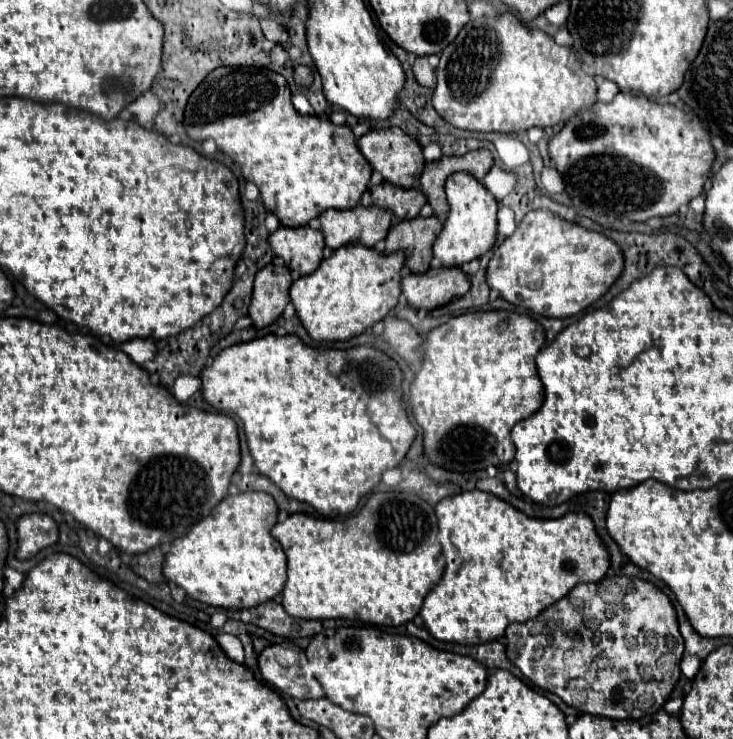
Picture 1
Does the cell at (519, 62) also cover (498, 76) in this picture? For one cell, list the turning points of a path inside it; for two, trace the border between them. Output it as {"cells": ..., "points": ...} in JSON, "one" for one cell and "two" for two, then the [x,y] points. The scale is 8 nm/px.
{"cells":"one","points":[[505,67]]}

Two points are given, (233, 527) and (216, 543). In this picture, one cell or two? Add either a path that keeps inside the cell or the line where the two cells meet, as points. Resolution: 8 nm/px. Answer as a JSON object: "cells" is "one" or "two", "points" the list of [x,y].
{"cells":"one","points":[[215,542]]}

